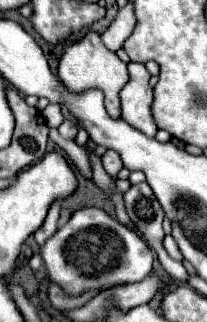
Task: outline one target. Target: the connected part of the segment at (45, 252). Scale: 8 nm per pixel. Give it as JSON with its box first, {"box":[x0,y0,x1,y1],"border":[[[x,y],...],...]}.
{"box":[40,208,154,296],"border":[[[80,208],[56,230],[40,248],[50,282],[58,284],[68,296],[80,296],[86,290],[102,290],[128,282],[140,282],[152,272],[154,252],[130,228],[108,216],[100,208]]]}

